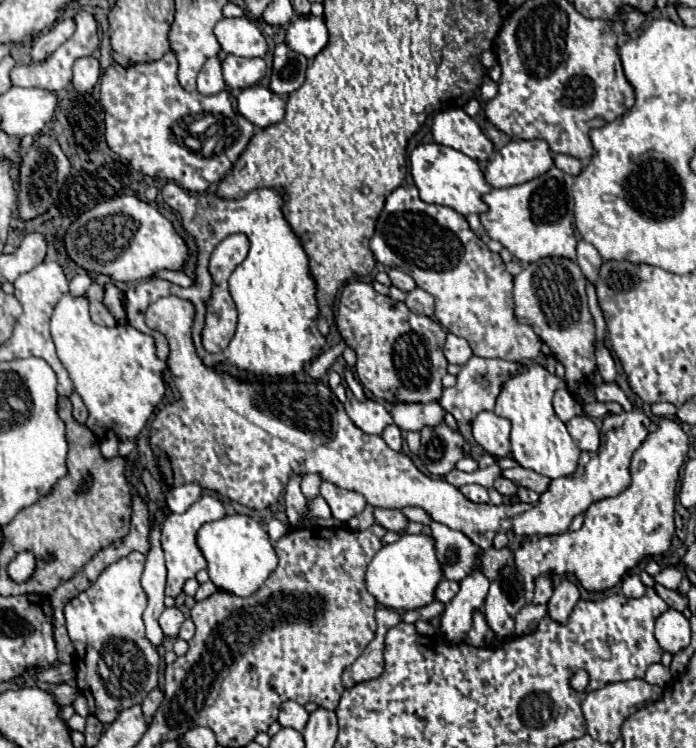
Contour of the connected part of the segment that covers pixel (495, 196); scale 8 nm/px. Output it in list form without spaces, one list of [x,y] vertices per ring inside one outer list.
[[[552,166],[546,174],[530,182],[510,186],[510,188],[490,190],[488,194],[482,196],[482,200],[488,204],[488,212],[480,214],[480,222],[486,234],[492,240],[498,240],[520,262],[536,262],[546,256],[562,256],[562,258],[576,260],[576,236],[572,230],[572,182],[574,182],[572,176]]]

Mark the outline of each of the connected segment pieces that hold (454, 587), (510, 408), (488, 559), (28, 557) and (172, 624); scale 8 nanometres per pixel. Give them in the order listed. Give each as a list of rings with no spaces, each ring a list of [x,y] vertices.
[[[442,580],[436,588],[436,600],[448,604],[458,592],[458,582],[448,582],[448,580]]]
[[[524,364],[522,372],[508,378],[502,384],[500,396],[496,400],[494,412],[498,416],[504,416],[512,422],[510,432],[510,446],[512,446],[512,458],[528,470],[534,470],[546,478],[562,478],[576,470],[580,448],[568,434],[564,422],[556,418],[552,408],[552,396],[554,392],[566,386],[566,382],[554,374],[550,374],[540,364]]]
[[[490,548],[490,550],[486,550],[484,556],[482,556],[482,570],[484,570],[484,576],[486,576],[488,580],[494,580],[496,574],[498,574],[498,570],[506,564],[508,556],[510,556],[510,550],[508,550],[508,548],[502,548],[502,550]]]
[[[20,552],[16,556],[16,560],[12,560],[12,564],[8,566],[8,576],[14,580],[14,582],[22,582],[22,580],[28,580],[34,572],[34,554],[30,552]]]
[[[174,606],[174,608],[166,608],[160,616],[160,628],[164,632],[164,636],[170,636],[170,638],[176,638],[178,636],[178,630],[184,622],[184,614]]]

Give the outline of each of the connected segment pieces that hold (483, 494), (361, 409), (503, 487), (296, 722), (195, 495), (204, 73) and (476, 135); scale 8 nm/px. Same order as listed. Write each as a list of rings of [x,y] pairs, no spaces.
[[[466,484],[466,486],[460,488],[460,492],[462,492],[468,500],[472,500],[472,502],[490,502],[486,488],[480,486],[480,484]]]
[[[350,388],[346,390],[348,394],[348,402],[344,404],[348,418],[366,434],[376,434],[382,436],[384,428],[392,424],[392,416],[390,412],[384,408],[384,404],[368,398],[366,402],[358,402],[354,398],[354,394],[350,392]]]
[[[496,478],[496,482],[494,482],[494,488],[502,494],[502,496],[506,496],[506,498],[512,498],[512,496],[516,496],[516,484],[514,482],[510,482],[510,480],[506,480],[506,478]]]
[[[284,702],[282,708],[280,708],[280,716],[278,716],[278,722],[282,726],[290,726],[294,730],[304,730],[306,722],[308,722],[308,712],[304,710],[304,706],[300,706],[298,702]]]
[[[196,484],[174,486],[166,496],[166,506],[170,508],[170,512],[186,512],[200,498],[200,494],[202,490]]]
[[[208,58],[206,64],[202,66],[198,74],[198,92],[208,96],[208,94],[218,94],[226,88],[224,78],[222,78],[222,68],[218,58]]]
[[[462,108],[438,112],[434,116],[432,136],[438,144],[460,150],[474,160],[488,160],[494,152],[492,142]]]

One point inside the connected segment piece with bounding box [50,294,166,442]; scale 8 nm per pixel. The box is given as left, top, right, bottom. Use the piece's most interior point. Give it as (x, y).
(116, 371)

